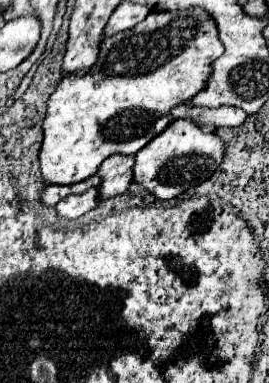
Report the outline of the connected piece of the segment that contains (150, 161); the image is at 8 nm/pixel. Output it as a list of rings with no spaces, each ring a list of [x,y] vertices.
[[[174,120],[162,134],[152,138],[134,158],[134,182],[150,190],[160,200],[176,198],[178,194],[208,180],[224,154],[222,140],[212,132],[204,132],[190,120]]]

